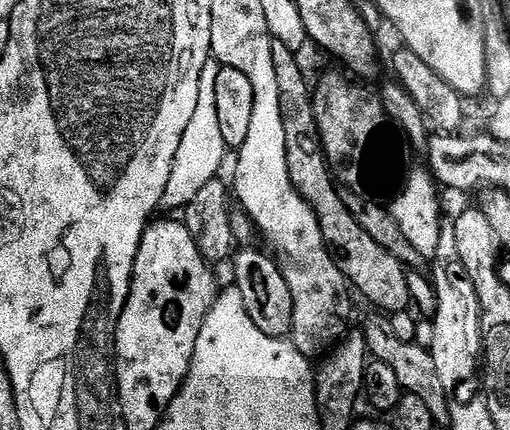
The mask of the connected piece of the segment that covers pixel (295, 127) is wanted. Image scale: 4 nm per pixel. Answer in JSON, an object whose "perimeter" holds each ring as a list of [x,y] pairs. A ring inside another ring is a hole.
{"perimeter":[[[272,41],[274,70],[278,74],[278,98],[282,110],[282,126],[286,126],[286,166],[290,170],[290,182],[298,194],[314,210],[324,235],[324,243],[334,253],[337,264],[344,271],[344,277],[353,289],[356,288],[373,304],[373,309],[384,314],[405,311],[412,304],[408,285],[409,273],[406,266],[394,254],[387,252],[374,238],[360,228],[353,209],[344,205],[341,189],[338,187],[333,169],[329,168],[320,145],[316,119],[312,110],[313,89],[300,69],[297,53],[282,42]]]}

